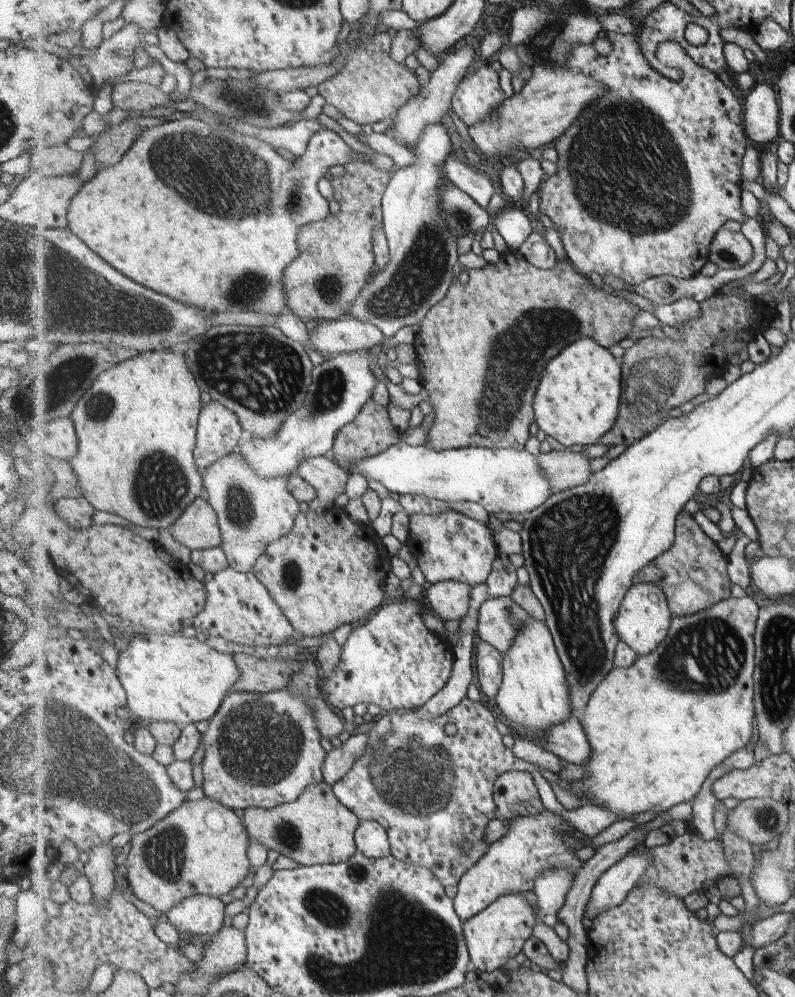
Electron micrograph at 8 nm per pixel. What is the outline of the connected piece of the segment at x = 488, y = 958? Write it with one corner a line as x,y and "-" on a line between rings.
513,893
499,897
490,907
482,910
477,916
464,922
464,933
472,966
481,972
495,972
521,954
527,940
534,935
537,924
537,912
523,893

